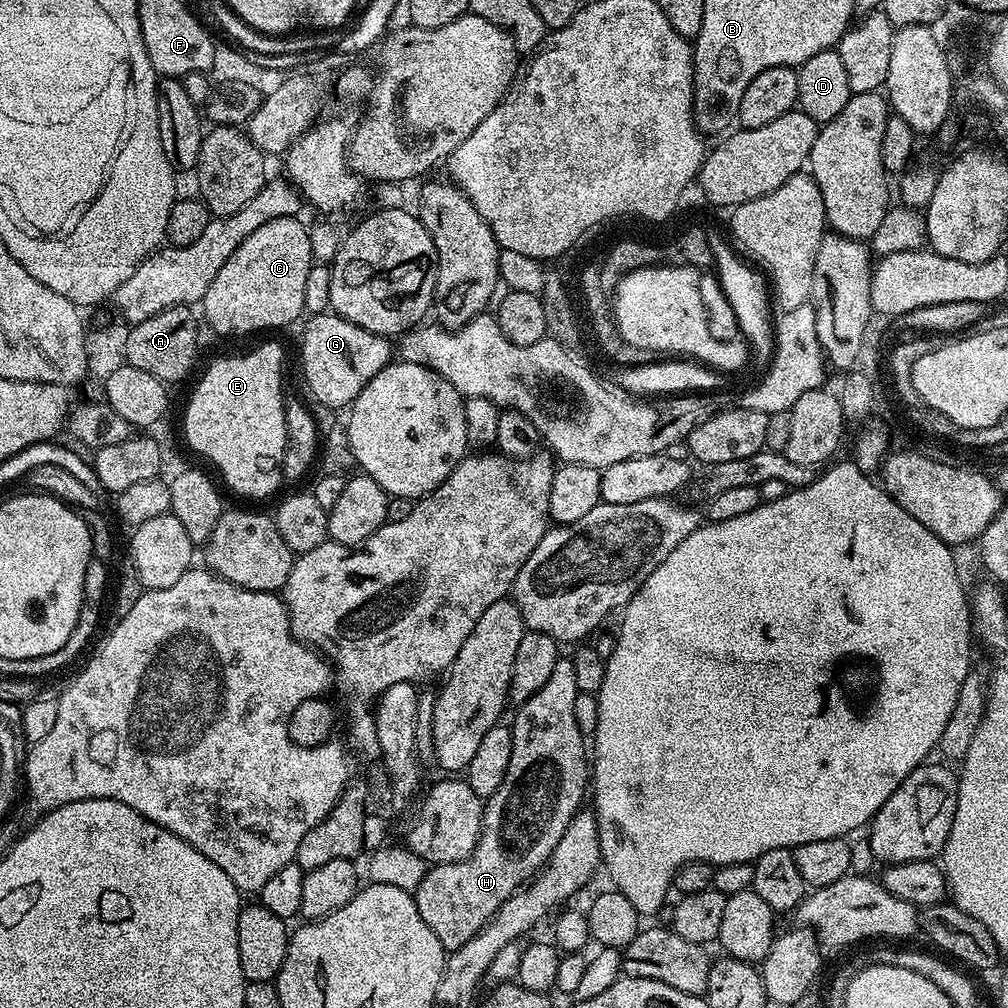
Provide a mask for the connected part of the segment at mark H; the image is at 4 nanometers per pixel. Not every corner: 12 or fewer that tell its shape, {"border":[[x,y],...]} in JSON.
{"border":[[574,666],[515,709],[466,859],[414,899],[462,946],[544,867],[590,784]]}

